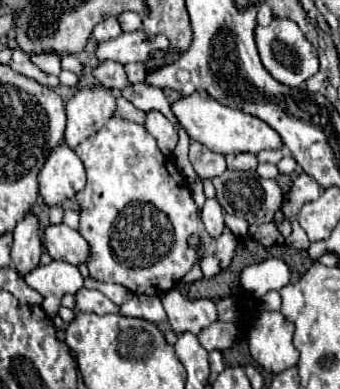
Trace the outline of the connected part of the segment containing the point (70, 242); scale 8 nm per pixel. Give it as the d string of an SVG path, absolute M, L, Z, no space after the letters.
M64 223L50 225L44 231L44 247L52 259L66 261L72 265L86 263L90 253L90 247L86 247L84 237Z

